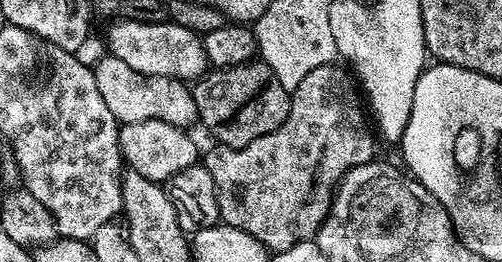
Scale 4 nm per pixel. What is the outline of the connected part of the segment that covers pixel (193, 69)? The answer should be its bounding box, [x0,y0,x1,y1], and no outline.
[107,19,209,82]

